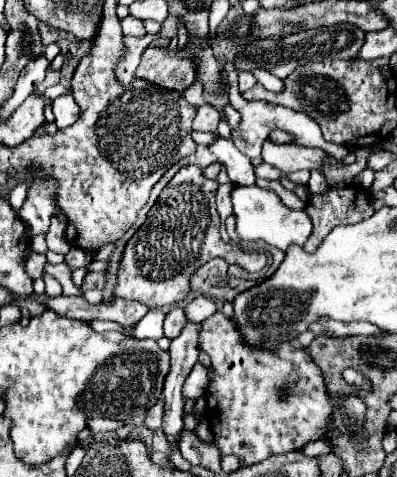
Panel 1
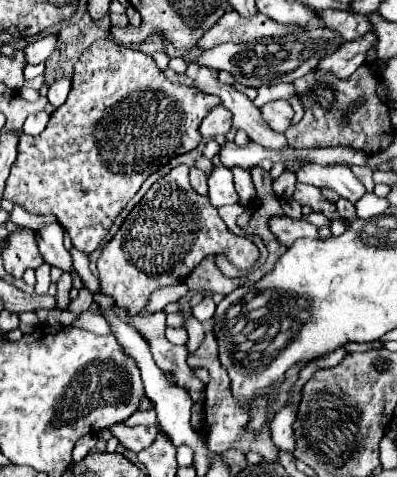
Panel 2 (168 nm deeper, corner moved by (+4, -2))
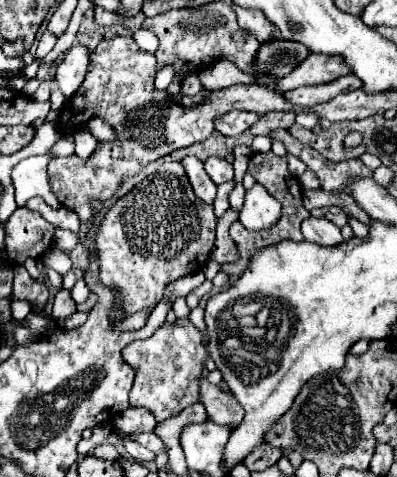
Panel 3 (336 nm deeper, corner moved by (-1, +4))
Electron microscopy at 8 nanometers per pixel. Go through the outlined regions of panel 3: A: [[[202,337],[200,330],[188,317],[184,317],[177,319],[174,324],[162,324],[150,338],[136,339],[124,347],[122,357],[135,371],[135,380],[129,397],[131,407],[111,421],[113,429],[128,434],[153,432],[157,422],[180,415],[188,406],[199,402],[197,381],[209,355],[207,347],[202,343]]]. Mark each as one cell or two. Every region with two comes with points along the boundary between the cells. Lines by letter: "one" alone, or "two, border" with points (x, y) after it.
A: two, border (131, 406), (145, 407), (157, 421)

